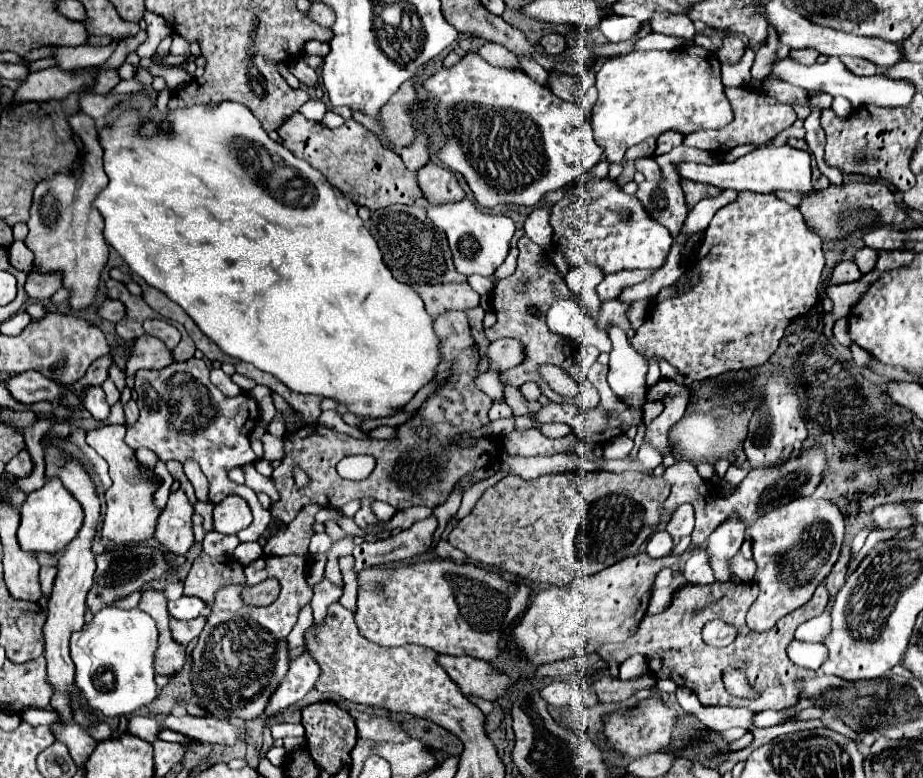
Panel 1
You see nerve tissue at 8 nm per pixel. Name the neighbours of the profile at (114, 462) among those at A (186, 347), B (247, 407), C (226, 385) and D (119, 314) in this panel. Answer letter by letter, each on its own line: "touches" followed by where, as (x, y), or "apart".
A: apart
B: touches (126, 443)
C: apart
D: apart

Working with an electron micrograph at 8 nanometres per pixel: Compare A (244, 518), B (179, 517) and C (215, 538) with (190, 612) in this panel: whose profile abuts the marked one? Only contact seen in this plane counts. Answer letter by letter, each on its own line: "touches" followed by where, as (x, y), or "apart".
A: apart
B: apart
C: apart

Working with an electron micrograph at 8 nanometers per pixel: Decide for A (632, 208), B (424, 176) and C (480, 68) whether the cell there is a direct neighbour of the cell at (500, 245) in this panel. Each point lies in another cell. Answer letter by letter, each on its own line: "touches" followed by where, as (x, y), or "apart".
A: apart
B: touches (445, 203)
C: touches (480, 207)

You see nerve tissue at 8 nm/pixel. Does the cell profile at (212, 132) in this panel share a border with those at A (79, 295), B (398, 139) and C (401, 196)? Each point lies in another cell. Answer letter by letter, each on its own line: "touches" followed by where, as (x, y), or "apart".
A: touches (103, 188)
B: apart
C: touches (319, 171)

